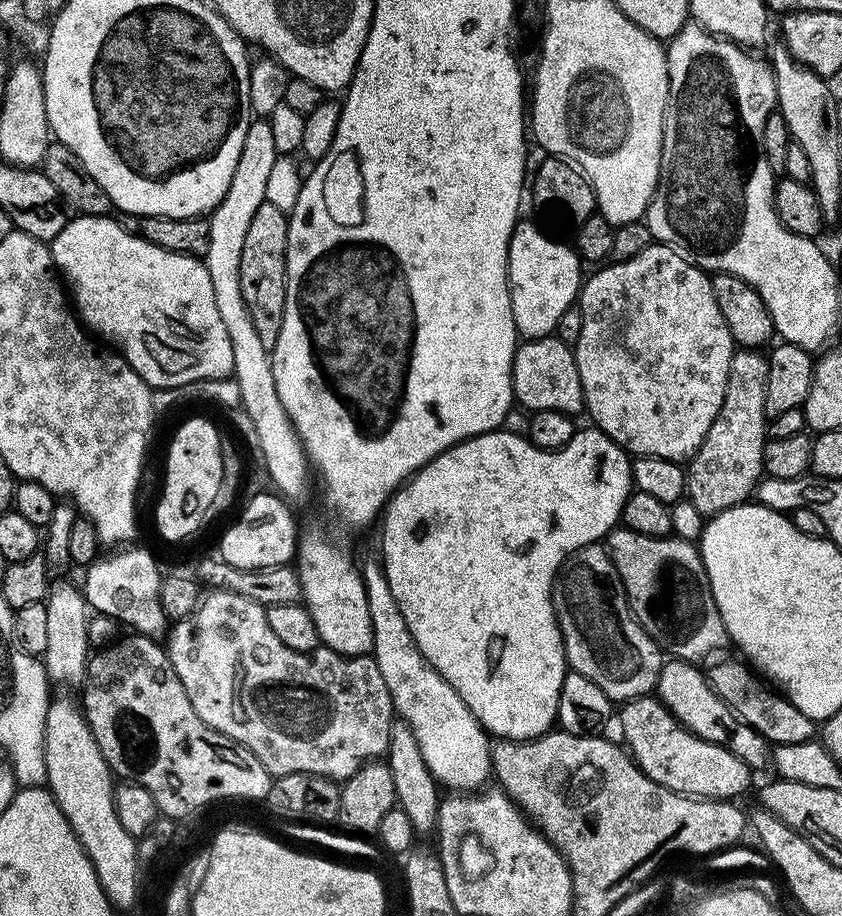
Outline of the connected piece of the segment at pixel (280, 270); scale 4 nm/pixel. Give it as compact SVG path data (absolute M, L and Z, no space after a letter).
M265 202L258 206L250 230L246 230L246 246L242 246L242 294L248 303L258 338L270 350L276 345L284 321L284 299L288 289L288 216Z

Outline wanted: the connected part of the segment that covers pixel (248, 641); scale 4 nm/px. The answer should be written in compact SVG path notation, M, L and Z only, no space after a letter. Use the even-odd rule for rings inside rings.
M224 588L205 591L200 603L196 605L195 612L191 616L187 616L185 620L177 620L171 625L166 636L167 640L168 657L194 706L194 710L198 714L198 718L202 718L202 722L206 722L206 726L226 734L234 742L249 748L258 758L258 762L262 762L262 766L266 766L266 770L272 777L301 772L302 774L329 776L332 780L343 782L355 774L363 764L375 761L387 753L394 721L392 695L386 686L386 678L382 678L382 673L378 670L378 666L371 655L342 656L338 652L333 652L331 648L323 646L317 648L315 652L290 650L290 646L283 644L274 635L274 630L270 630L268 613L263 604L254 602L250 598L244 598L242 594L228 592Z

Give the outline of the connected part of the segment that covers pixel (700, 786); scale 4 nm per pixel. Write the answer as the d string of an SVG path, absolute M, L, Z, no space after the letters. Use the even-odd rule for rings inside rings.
M655 695L640 696L637 700L627 701L619 709L618 724L620 732L624 735L623 743L637 766L646 773L654 782L666 786L671 792L680 792L684 796L695 796L702 800L731 800L735 801L752 784L754 769L742 758L730 754L722 746L714 742L706 742L695 736L688 728L683 728L679 722L672 719L670 710Z

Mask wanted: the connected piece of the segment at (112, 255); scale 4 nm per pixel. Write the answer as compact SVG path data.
M73 215L66 227L51 240L50 247L52 249L52 261L56 263L57 273L62 277L63 283L74 301L74 308L78 313L79 319L97 337L103 338L109 345L114 346L115 351L119 352L125 362L147 382L149 388L153 390L157 388L184 390L187 384L196 386L205 380L226 380L232 376L234 349L230 346L230 334L226 334L226 326L222 322L222 317L218 315L218 306L214 306L214 286L210 286L210 274L206 270L203 259L174 254L170 250L162 250L158 246L154 246L139 234L135 236L126 234L126 230L122 230L122 226L118 226L118 222L111 215Z

